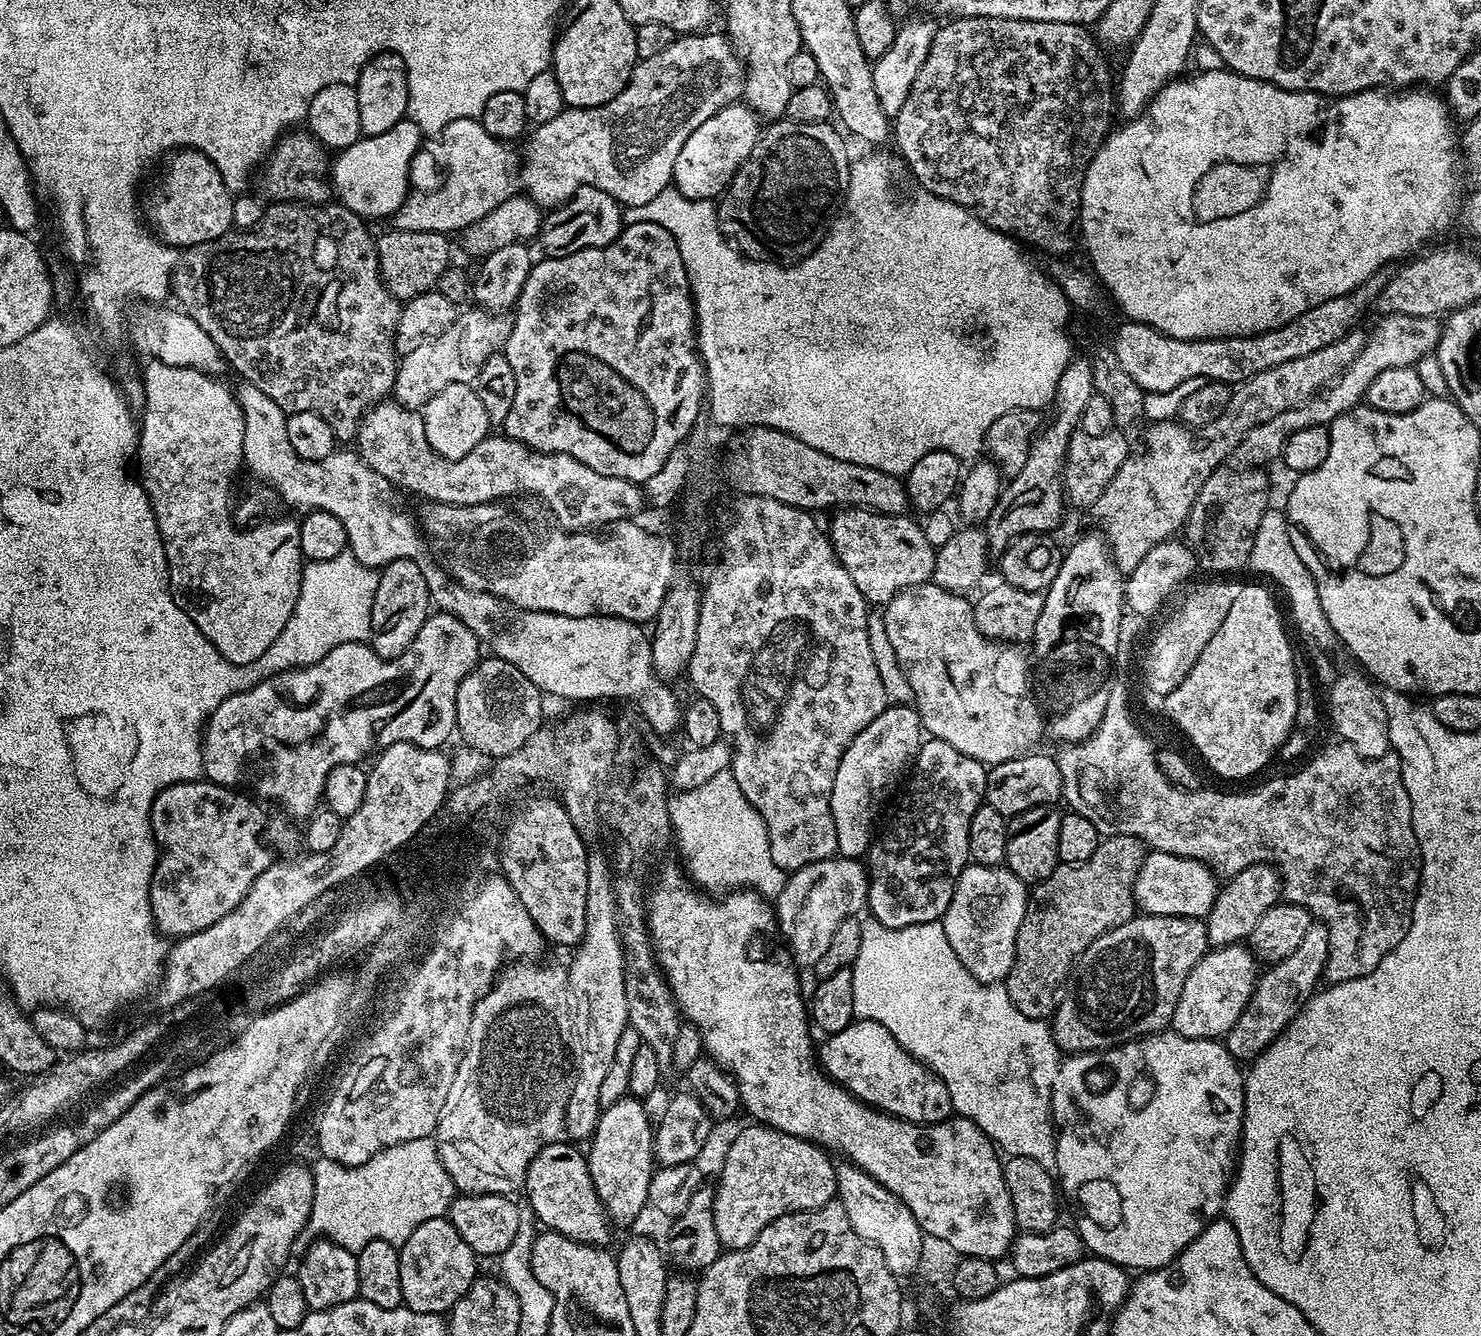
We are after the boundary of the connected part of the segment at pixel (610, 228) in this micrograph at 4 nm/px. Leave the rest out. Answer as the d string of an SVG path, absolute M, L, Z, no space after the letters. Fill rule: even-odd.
M579 188L563 204L543 217L538 243L548 254L567 254L583 248L600 248L622 231L622 208L615 198L597 188Z

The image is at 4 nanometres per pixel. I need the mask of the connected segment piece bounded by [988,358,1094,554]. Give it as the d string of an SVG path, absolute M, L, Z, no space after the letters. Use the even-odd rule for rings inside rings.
M1087 359L1069 360L1058 382L1054 407L1051 409L1052 421L1049 424L1047 421L1031 441L1026 466L1022 466L1022 470L1018 470L1018 474L1007 481L994 506L992 516L995 519L991 521L992 528L990 527L988 532L989 553L1005 552L1011 540L1031 532L1055 533L1055 528L1059 526L1060 519L1064 516L1064 508L1066 509L1064 455L1070 446L1070 438L1079 429L1082 410L1086 410L1086 404L1093 395L1094 378L1091 363Z

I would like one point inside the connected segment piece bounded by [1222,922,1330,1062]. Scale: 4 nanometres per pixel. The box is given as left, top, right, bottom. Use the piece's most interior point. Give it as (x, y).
(1283, 992)

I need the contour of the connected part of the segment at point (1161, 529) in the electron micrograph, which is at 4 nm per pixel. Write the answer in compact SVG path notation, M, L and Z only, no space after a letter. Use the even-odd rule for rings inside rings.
M1353 330L1338 342L1314 350L1314 354L1293 358L1290 362L1282 362L1282 366L1270 366L1270 370L1254 374L1254 378L1244 381L1233 391L1226 410L1206 426L1189 428L1175 419L1160 420L1153 428L1151 425L1142 436L1144 449L1137 456L1136 453L1128 455L1118 474L1114 474L1102 490L1102 498L1098 498L1090 510L1090 516L1101 528L1097 529L1110 549L1112 561L1121 573L1132 572L1154 546L1173 539L1185 527L1206 480L1231 457L1238 442L1242 442L1254 426L1262 426L1262 422L1270 422L1277 414L1294 410L1320 395L1348 369L1358 354L1362 354L1365 339L1363 331Z

